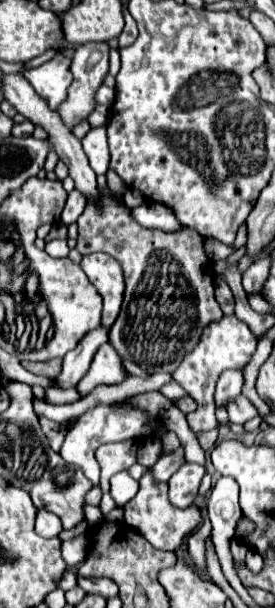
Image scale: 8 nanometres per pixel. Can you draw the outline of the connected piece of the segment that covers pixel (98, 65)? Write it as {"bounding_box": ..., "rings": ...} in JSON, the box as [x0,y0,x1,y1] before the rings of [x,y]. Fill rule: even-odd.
{"bounding_box":[58,42,110,130],"rings":[[[88,42],[88,44],[74,48],[72,66],[70,66],[74,80],[70,84],[66,102],[62,102],[62,106],[58,106],[58,114],[62,114],[62,120],[66,122],[66,126],[70,126],[70,130],[74,130],[82,120],[86,120],[92,114],[92,110],[96,108],[94,96],[96,96],[98,88],[104,84],[104,78],[108,74],[108,54],[110,54],[108,42]]]}

